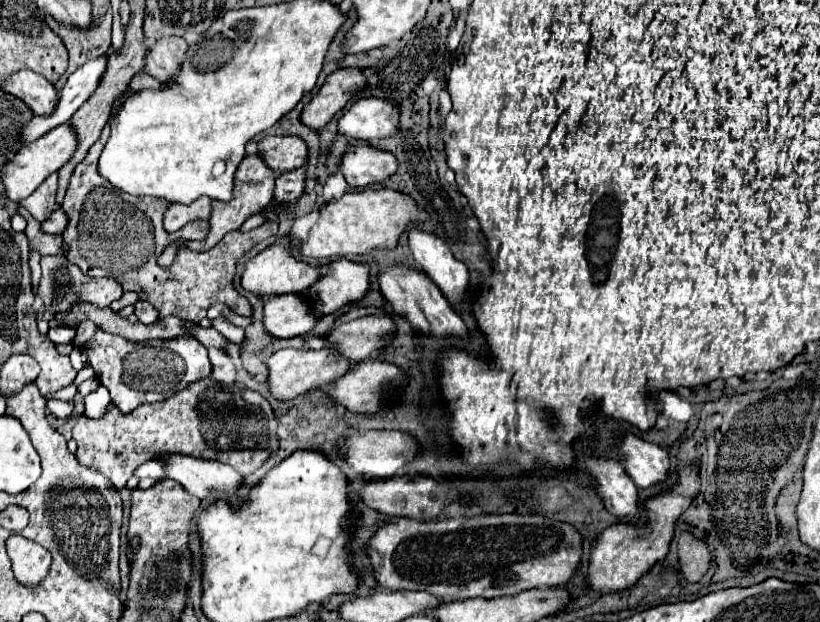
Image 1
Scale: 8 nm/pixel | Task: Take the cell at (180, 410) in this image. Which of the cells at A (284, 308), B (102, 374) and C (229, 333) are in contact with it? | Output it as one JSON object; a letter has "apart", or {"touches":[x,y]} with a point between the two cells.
{"A":"apart","B":{"touches":[159,400]},"C":"apart"}

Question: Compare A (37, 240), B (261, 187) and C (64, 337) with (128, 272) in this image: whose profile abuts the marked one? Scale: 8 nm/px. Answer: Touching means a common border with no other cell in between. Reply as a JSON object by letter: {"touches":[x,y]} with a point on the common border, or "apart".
{"A":{"touches":[62,241]},"B":{"touches":[204,237]},"C":"apart"}

